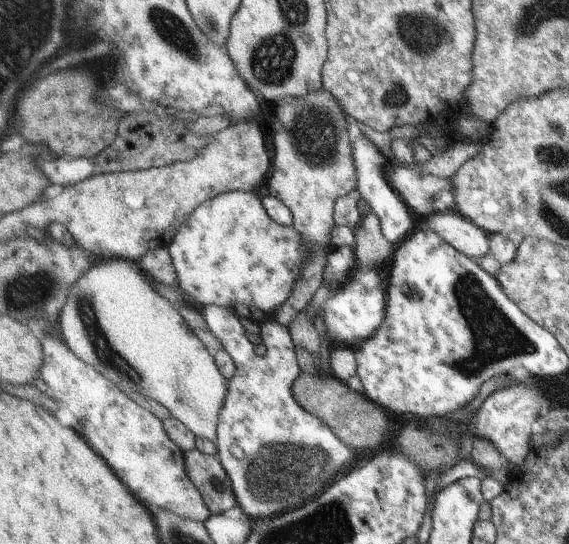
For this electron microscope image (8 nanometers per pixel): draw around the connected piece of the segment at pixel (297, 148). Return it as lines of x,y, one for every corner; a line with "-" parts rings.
323,87
310,92
306,97
284,98
281,102
273,103
273,106
276,109
276,120
272,124
274,162
270,178
267,178
267,190
290,209
293,214
293,227
301,234
306,250
314,254
303,266
300,280
292,288
290,298
280,306
278,314
274,314
276,322
288,327
312,300
316,290
322,286
327,254
332,250
329,234
336,228
332,218
334,202
357,190
357,167
348,139
348,122
344,107
330,91

